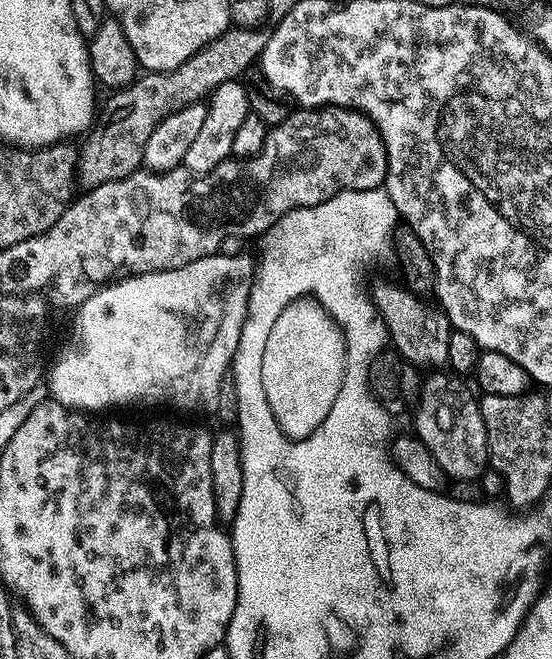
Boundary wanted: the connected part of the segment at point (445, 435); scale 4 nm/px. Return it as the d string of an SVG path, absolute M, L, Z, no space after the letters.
M432 374L423 381L423 393L415 409L415 435L438 458L438 464L453 481L476 480L489 467L488 435L482 422L479 399L468 393L463 379L455 374Z

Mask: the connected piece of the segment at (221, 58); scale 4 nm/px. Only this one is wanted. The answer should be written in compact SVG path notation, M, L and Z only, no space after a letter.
M229 27L227 32L220 35L217 40L212 40L198 54L194 54L182 66L178 66L169 72L148 72L141 75L133 84L127 84L124 88L115 89L108 101L103 101L98 112L98 119L93 123L90 131L83 137L84 145L79 145L76 158L76 173L74 184L77 189L87 190L97 188L106 182L114 182L118 178L126 178L132 172L137 171L143 165L146 154L146 142L150 134L154 134L154 126L158 126L160 120L165 120L170 114L182 110L191 104L199 104L205 98L212 95L213 90L222 86L222 82L240 80L243 72L248 67L255 65L260 59L262 50L266 46L269 33L264 30L250 28Z

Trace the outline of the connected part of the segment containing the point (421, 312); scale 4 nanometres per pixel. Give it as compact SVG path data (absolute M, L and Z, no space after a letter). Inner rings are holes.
M403 286L397 288L380 288L374 292L376 308L384 317L388 328L388 339L391 347L396 347L405 356L409 365L420 370L440 370L448 363L450 354L450 334L454 331L448 315L439 307L427 308L425 301L409 292ZM441 367L441 368L440 368Z

